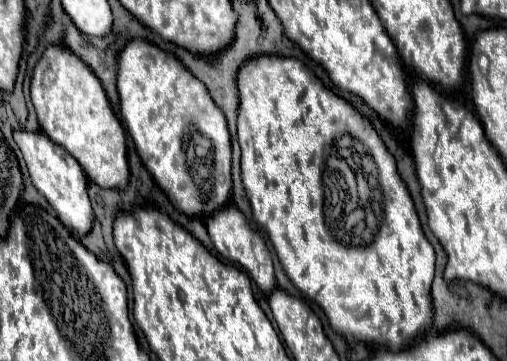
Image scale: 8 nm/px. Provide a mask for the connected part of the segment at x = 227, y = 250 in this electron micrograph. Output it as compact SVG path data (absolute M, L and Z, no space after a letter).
M228 204L222 210L216 210L212 216L208 216L206 226L208 226L210 240L212 240L212 244L214 244L214 248L218 250L220 256L224 256L230 262L236 262L258 284L258 288L264 294L270 294L276 288L272 258L270 258L266 240L264 240L262 234L252 230L252 226L248 224L246 216L234 204Z

